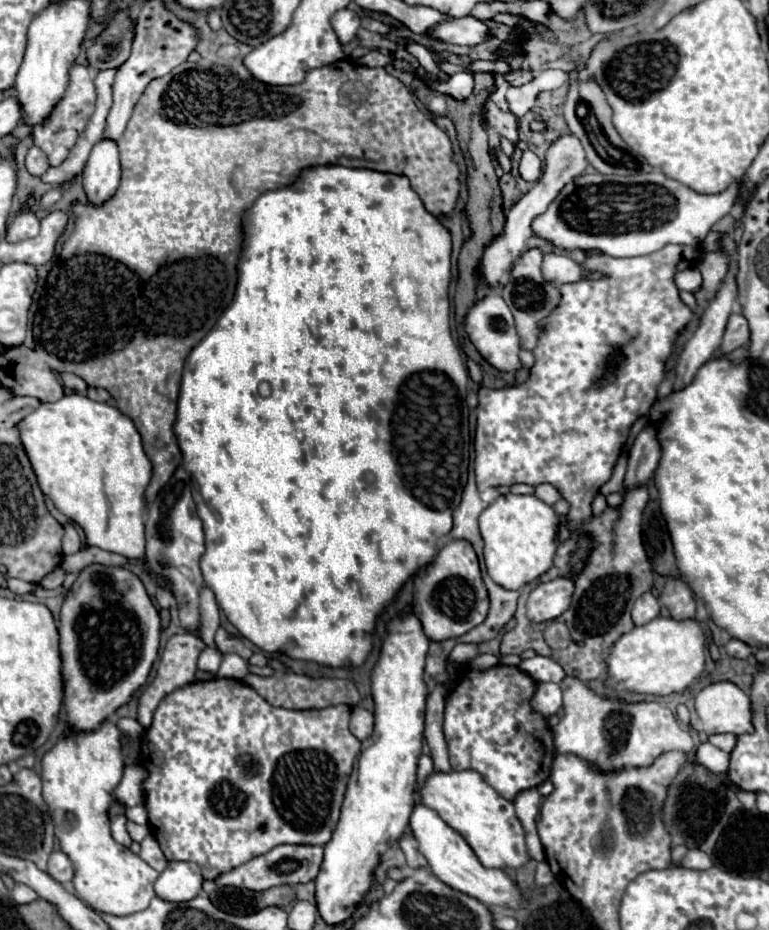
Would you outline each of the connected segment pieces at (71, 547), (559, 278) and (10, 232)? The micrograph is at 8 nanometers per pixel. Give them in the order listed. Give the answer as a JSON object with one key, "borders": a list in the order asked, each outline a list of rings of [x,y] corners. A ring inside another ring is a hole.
{"borders":[[[[67,523],[65,525],[65,537],[63,537],[63,553],[65,555],[73,555],[81,549],[81,539],[79,539],[79,533],[77,529],[73,527],[73,523]]],[[[547,253],[543,263],[541,263],[541,273],[547,281],[555,281],[555,283],[571,283],[583,277],[591,277],[597,279],[601,275],[597,273],[587,273],[583,271],[583,267],[579,267],[579,263],[575,263],[573,259],[565,257],[565,255],[557,255],[557,253]]],[[[25,211],[7,229],[7,239],[11,243],[17,243],[17,241],[29,239],[29,237],[35,237],[37,233],[39,233],[39,219],[35,217],[35,213]]]]}

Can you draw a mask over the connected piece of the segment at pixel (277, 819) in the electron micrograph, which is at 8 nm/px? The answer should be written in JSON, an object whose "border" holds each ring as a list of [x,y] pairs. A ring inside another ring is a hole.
{"border":[[[211,679],[211,681],[197,681],[189,683],[171,695],[167,695],[153,717],[153,725],[145,731],[143,743],[141,743],[141,765],[149,771],[149,779],[145,781],[145,807],[149,811],[149,827],[155,839],[161,845],[161,851],[169,861],[191,861],[197,863],[203,871],[203,879],[217,879],[221,873],[227,873],[249,859],[257,855],[265,855],[277,845],[325,845],[329,843],[333,829],[339,821],[339,811],[345,795],[345,787],[353,769],[353,759],[359,753],[361,741],[349,731],[349,717],[351,707],[349,705],[333,705],[325,709],[309,709],[309,711],[295,711],[285,707],[273,707],[269,705],[261,695],[257,695],[249,685],[237,681],[237,679]],[[243,753],[251,753],[255,761],[261,765],[261,771],[255,775],[247,775],[241,765],[237,763],[237,757]]]}

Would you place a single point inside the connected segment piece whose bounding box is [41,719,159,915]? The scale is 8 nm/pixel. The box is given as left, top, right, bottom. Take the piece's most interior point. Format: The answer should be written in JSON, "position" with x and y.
{"position":[79,774]}

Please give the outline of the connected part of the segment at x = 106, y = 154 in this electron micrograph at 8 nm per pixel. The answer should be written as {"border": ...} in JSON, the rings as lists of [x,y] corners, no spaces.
{"border":[[[101,139],[89,153],[85,171],[83,171],[83,187],[91,203],[105,203],[109,195],[119,187],[119,149],[111,139]]]}

